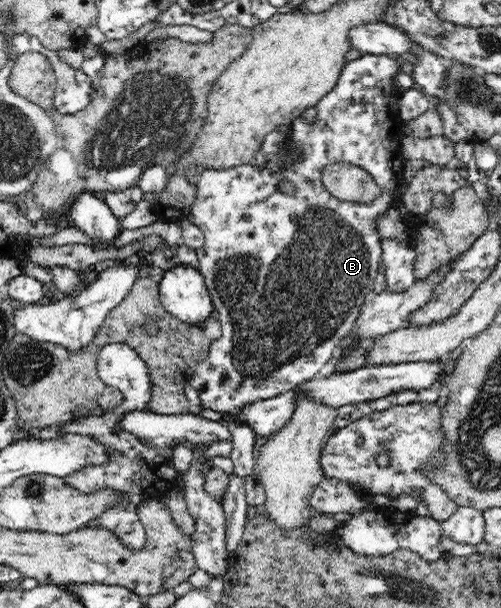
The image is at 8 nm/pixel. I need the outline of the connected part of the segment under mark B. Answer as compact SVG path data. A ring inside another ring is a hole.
M362 54L355 60L347 61L333 90L331 90L329 94L321 97L321 100L318 100L318 104L316 105L317 120L315 120L313 124L308 124L308 122L302 120L301 117L298 117L292 122L293 136L291 136L289 143L291 143L293 149L299 149L301 153L305 153L305 156L303 159L297 159L296 163L293 163L293 168L289 168L287 172L281 172L280 175L276 174L276 172L271 172L267 162L263 164L261 170L258 170L256 166L253 166L252 162L249 162L242 166L229 169L205 169L203 164L189 164L190 166L187 168L185 174L183 174L183 176L186 176L187 183L195 188L196 194L195 201L191 205L190 210L191 223L198 226L204 234L204 244L202 248L197 249L197 259L199 260L197 269L203 275L204 283L208 288L208 293L214 304L215 317L219 319L222 330L222 335L219 340L208 343L208 352L193 371L188 383L194 390L197 390L203 407L209 408L209 410L215 410L215 412L229 414L230 416L230 422L227 426L229 426L232 434L231 441L233 443L233 450L229 458L233 461L234 469L232 474L228 476L228 485L226 486L226 491L221 500L223 511L225 511L225 517L227 517L225 525L227 525L227 554L229 554L229 556L233 556L234 550L241 542L247 517L251 513L247 505L247 498L245 497L245 478L253 474L256 463L256 460L253 459L253 448L255 448L253 445L257 438L259 438L257 434L252 431L252 428L248 428L248 425L240 420L239 412L243 411L249 403L280 396L283 392L297 389L301 383L313 379L313 376L315 376L315 374L321 370L321 367L325 366L327 360L331 358L333 348L341 345L341 342L354 330L356 320L361 314L368 294L373 291L374 280L382 266L382 239L377 234L376 220L386 210L389 210L391 207L399 206L400 198L398 198L398 193L402 186L404 176L405 158L401 153L401 136L405 126L400 119L398 104L402 91L399 89L399 86L395 84L395 80L393 79L395 74L399 74L403 62L406 62L406 60L399 56L376 54ZM339 162L348 162L349 164L355 164L361 169L365 169L365 171L375 179L377 187L381 189L382 193L380 196L369 204L341 201L333 197L333 195L325 189L325 186L323 186L321 176L325 166L328 164L337 164ZM281 182L291 182L294 185L291 193L285 194L283 190L280 190Z

